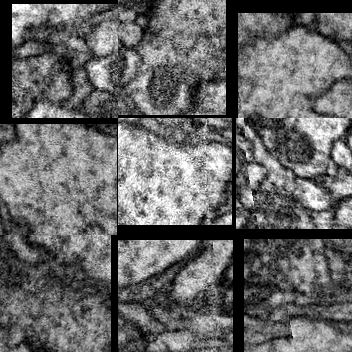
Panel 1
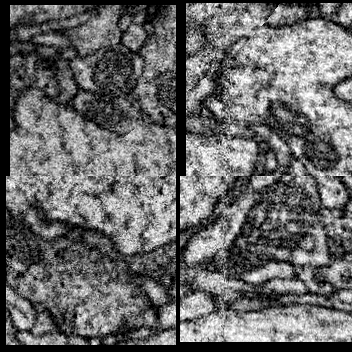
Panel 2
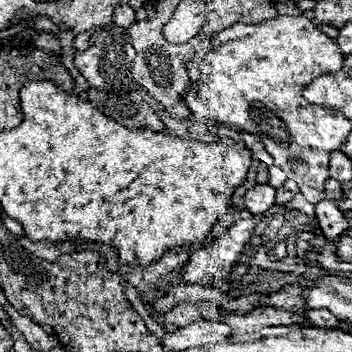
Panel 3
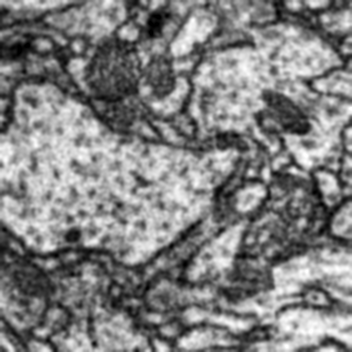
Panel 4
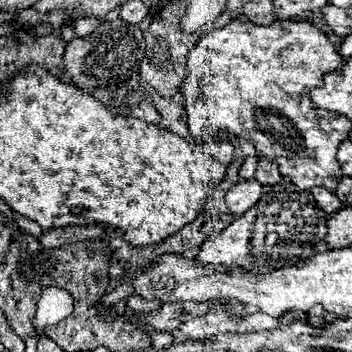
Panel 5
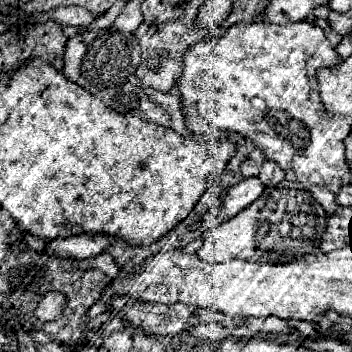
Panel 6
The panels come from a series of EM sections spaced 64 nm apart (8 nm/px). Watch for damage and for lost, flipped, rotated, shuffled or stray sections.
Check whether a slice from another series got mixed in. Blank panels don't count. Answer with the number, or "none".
none

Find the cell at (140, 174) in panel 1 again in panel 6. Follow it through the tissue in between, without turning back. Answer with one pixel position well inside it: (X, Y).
(64, 164)

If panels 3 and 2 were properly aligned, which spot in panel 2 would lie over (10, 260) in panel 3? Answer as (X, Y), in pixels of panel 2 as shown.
(15, 241)

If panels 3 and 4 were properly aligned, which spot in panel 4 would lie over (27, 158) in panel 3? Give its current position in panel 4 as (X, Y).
(22, 160)

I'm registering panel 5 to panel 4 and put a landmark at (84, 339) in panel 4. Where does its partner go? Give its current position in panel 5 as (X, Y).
(79, 331)

